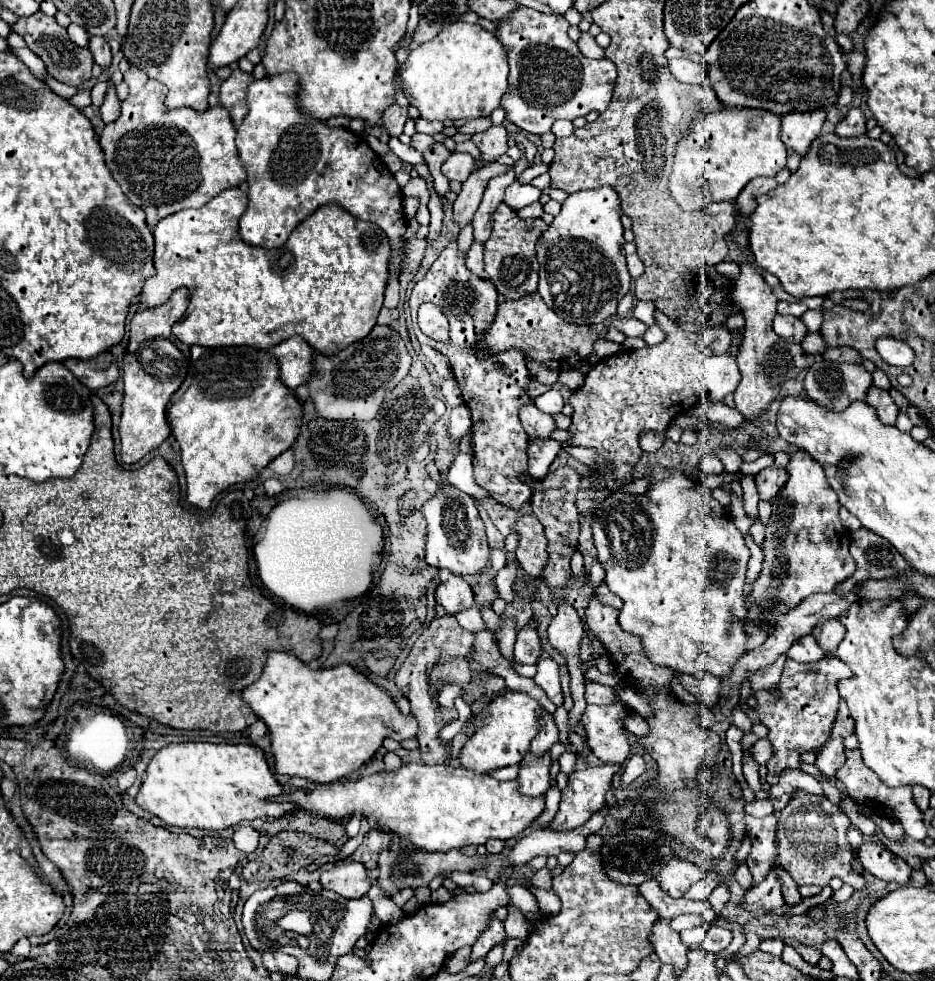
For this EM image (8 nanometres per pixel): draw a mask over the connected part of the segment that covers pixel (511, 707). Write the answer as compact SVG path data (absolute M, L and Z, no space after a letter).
M505 691L499 693L485 709L475 717L475 733L469 737L469 743L459 753L459 765L475 771L475 773L489 773L493 769L517 765L523 755L529 751L531 739L537 735L539 725L535 719L535 711L541 705L521 691Z

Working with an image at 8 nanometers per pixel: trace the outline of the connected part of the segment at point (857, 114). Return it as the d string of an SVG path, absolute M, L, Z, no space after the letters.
M851 109L849 115L835 127L835 133L841 137L859 137L865 135L865 115L861 113L861 109Z

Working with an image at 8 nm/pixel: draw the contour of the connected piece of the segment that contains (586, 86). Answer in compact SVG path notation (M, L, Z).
M515 7L507 17L503 17L497 23L497 37L503 43L503 47L509 53L509 91L505 93L501 107L505 109L505 119L517 125L519 129L533 133L533 135L543 135L551 131L551 125L557 119L577 119L585 117L591 111L603 113L611 101L613 85L617 81L617 69L609 59L587 59L577 43L573 43L567 35L569 23L561 15L545 15L535 9L527 7Z

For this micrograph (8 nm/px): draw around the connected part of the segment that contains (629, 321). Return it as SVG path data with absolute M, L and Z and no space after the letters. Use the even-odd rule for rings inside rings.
M617 317L609 321L609 329L619 329L623 331L627 337L641 337L647 329L645 323L633 319L633 317Z

